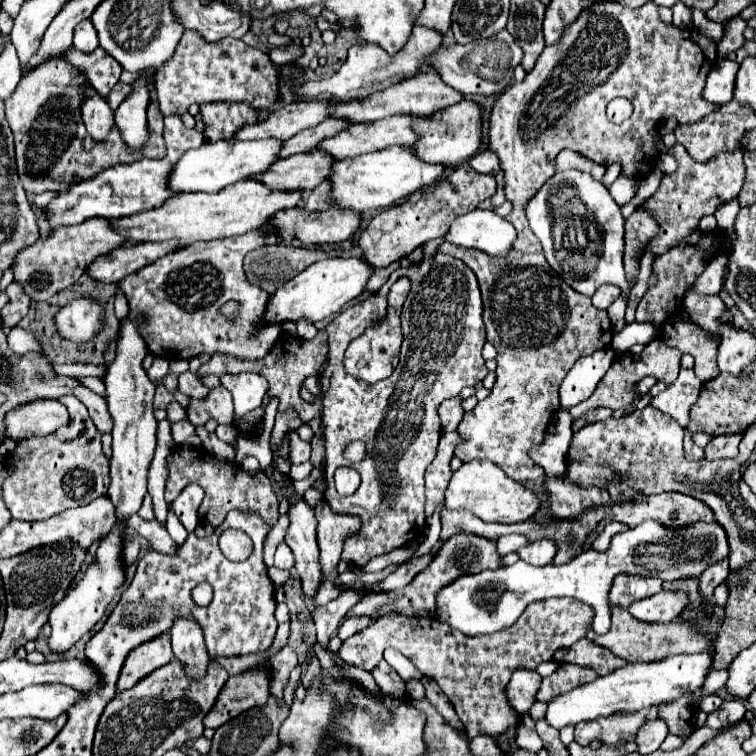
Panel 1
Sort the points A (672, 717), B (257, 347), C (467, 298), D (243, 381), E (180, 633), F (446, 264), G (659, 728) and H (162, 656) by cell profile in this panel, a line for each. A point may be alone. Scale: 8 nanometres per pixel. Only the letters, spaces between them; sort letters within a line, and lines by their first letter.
A
B
C F
D
E
G
H

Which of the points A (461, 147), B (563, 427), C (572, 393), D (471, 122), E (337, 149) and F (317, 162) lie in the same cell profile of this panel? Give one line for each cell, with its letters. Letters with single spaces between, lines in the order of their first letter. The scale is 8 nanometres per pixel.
A D
B
C
E
F

